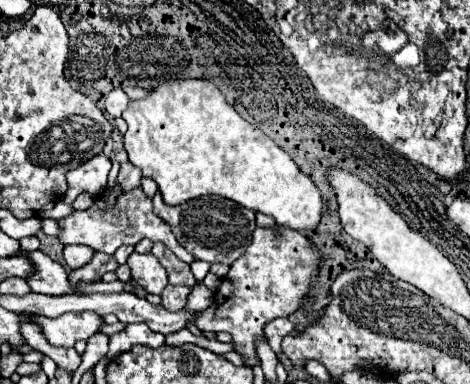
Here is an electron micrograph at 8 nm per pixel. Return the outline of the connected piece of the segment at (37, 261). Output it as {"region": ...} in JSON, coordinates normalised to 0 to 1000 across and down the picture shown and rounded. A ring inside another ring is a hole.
{"region":[[[43,651],[43,661],[55,667],[64,677],[64,688],[72,693],[68,719],[55,724],[60,745],[68,750],[68,760],[111,766],[111,771],[162,766],[162,750],[145,734],[145,714],[140,714],[132,688],[115,682],[106,667],[98,667],[85,651],[77,651],[77,656]]]}

